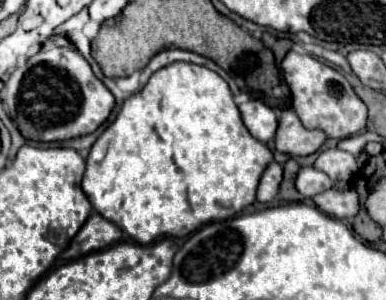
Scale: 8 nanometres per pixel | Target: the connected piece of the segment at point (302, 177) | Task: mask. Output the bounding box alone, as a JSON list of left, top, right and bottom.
[296,167,332,197]

